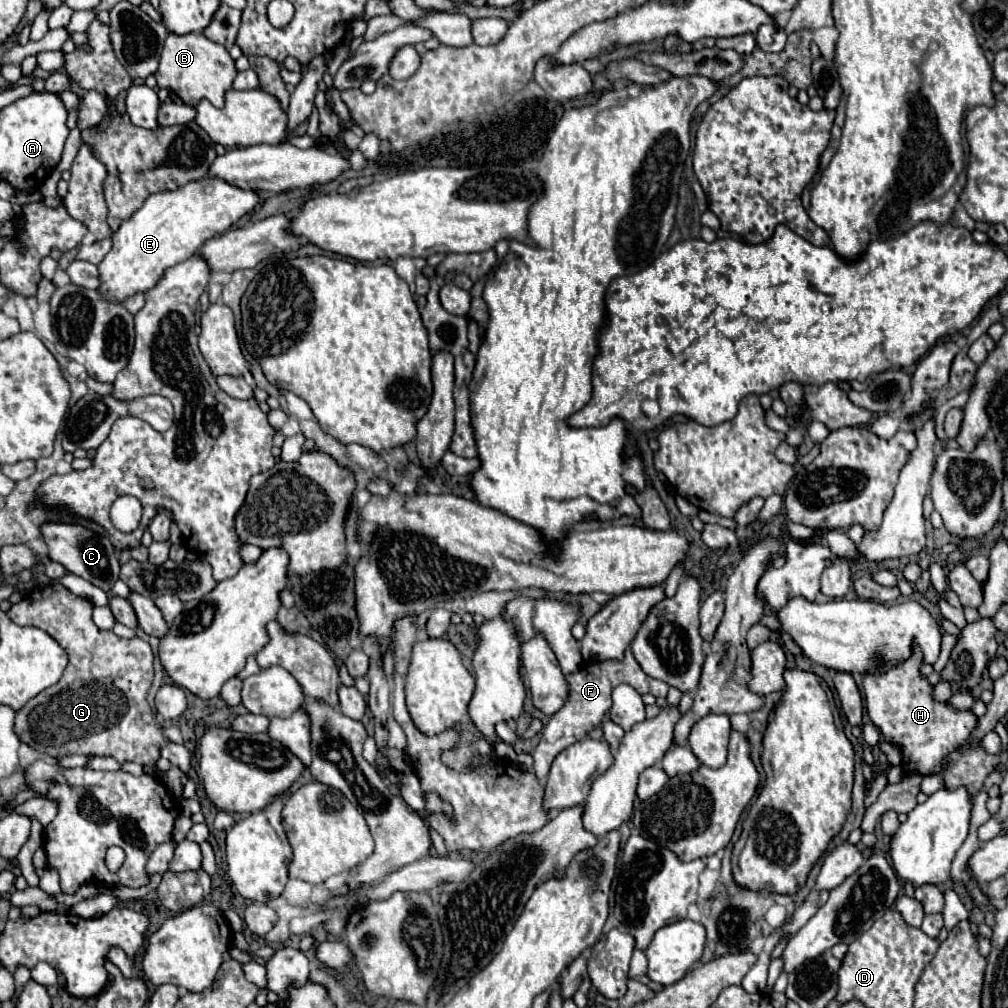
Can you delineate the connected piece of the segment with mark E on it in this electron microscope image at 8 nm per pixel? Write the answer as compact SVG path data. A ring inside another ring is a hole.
M217 176L189 182L173 192L151 194L113 234L113 248L97 264L101 282L97 292L109 302L125 302L137 292L145 294L161 280L167 268L185 262L207 240L229 230L241 216L249 214L257 202L257 190L237 188Z

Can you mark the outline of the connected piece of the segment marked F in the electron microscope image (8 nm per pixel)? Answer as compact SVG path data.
M625 650L623 660L603 660L603 662L587 662L583 664L577 672L567 674L565 676L569 690L567 690L567 700L565 704L551 716L549 724L545 726L543 734L541 734L541 744L535 748L533 752L533 770L535 776L541 780L549 774L551 762L555 760L555 756L559 752L563 752L565 748L569 748L571 744L583 740L593 728L597 728L603 720L603 716L609 712L609 704L611 704L611 692L615 686L619 684L629 684L633 686L639 694L653 694L653 696L667 696L669 686L661 680L655 680L651 676L647 676L641 666L637 664L637 660L633 658L631 650Z

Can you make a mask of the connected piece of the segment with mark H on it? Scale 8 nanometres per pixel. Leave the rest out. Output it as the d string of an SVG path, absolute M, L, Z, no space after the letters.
M913 644L911 656L897 666L883 672L881 664L873 672L863 674L865 706L871 722L881 736L901 748L903 774L931 776L939 774L945 780L947 790L965 786L975 796L991 770L999 764L999 754L987 754L981 742L969 742L971 732L977 728L977 716L971 710L955 710L949 702L937 702L933 698L933 686L921 674L923 652Z

